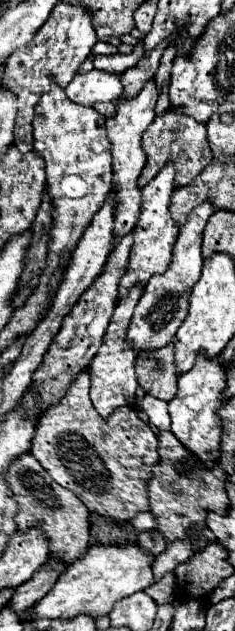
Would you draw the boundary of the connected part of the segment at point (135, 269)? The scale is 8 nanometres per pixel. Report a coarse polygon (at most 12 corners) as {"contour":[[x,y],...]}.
{"contour":[[173,164],[143,190],[119,300],[171,262]]}

